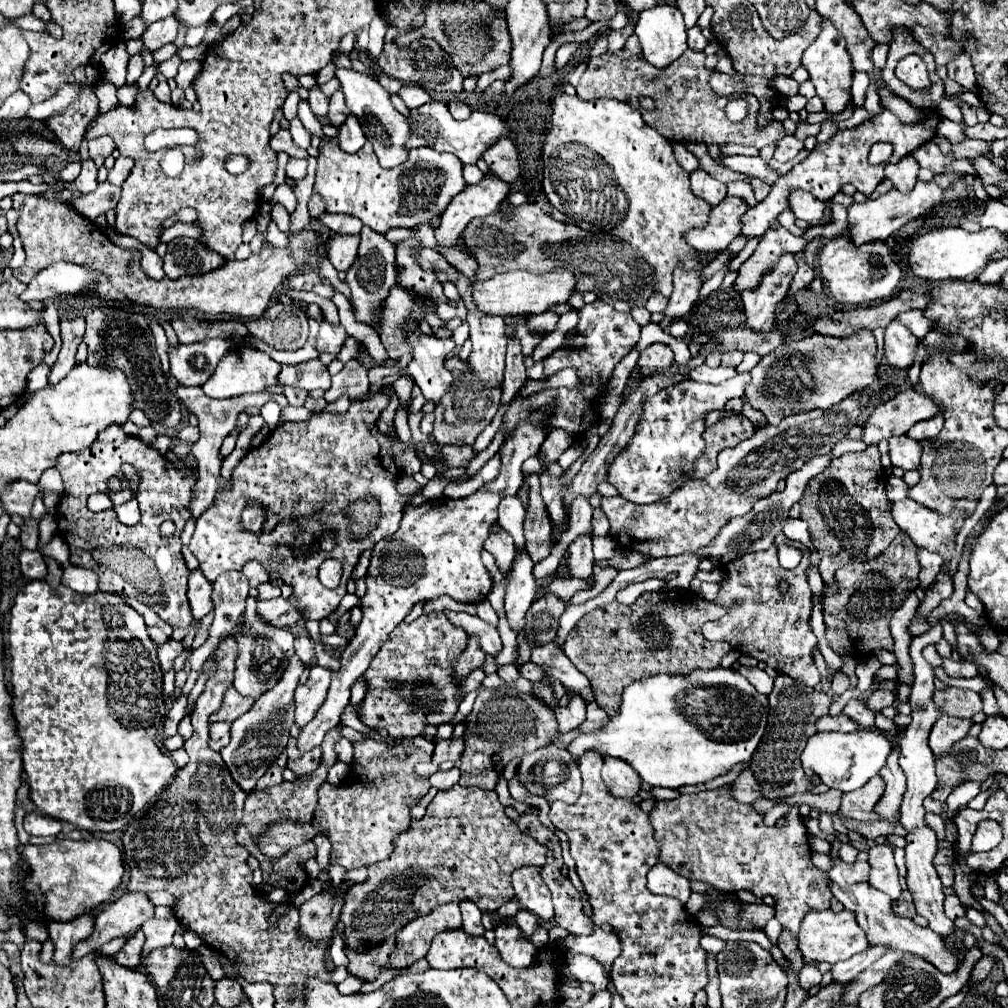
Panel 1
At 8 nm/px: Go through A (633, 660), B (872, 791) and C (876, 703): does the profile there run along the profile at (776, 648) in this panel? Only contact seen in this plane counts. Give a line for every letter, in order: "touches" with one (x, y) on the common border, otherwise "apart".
A: touches (713, 620)
B: apart
C: apart

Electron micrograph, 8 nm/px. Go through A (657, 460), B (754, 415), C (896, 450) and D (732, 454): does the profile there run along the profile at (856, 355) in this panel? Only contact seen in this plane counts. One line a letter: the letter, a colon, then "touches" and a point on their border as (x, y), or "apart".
A: touches (747, 383)
B: touches (756, 408)
C: apart
D: touches (831, 407)

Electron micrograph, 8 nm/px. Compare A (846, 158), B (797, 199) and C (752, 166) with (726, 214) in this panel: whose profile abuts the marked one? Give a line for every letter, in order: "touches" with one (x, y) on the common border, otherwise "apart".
A: touches (741, 221)
B: apart
C: apart

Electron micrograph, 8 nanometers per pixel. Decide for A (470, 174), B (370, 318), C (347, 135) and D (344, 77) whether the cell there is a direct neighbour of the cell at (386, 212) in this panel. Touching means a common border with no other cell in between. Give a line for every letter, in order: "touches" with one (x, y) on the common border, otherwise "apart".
A: touches (463, 176)
B: touches (373, 229)
C: touches (348, 152)
D: touches (378, 159)

